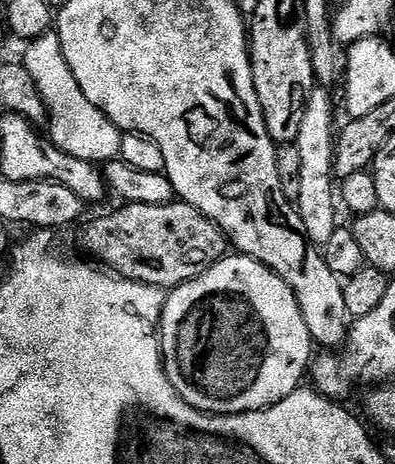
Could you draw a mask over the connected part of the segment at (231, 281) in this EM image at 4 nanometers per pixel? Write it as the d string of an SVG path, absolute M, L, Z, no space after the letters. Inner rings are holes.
M226 254L219 263L208 268L202 276L196 276L186 284L179 285L172 289L165 297L165 309L159 321L159 335L161 338L161 359L165 361L165 373L175 386L175 390L183 397L188 404L200 412L210 412L216 416L230 416L231 414L243 414L244 412L254 412L264 410L272 404L278 404L283 398L287 398L299 387L302 387L304 378L311 368L311 357L315 352L313 339L309 336L307 322L303 322L303 314L299 310L299 302L295 294L267 266L263 266L257 260L252 260L249 256L240 254Z

